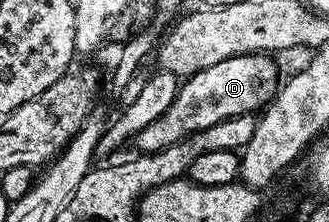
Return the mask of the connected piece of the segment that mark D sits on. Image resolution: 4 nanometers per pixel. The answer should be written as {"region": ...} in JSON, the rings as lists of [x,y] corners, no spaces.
{"region":[[[266,52],[232,56],[228,60],[220,60],[220,64],[212,64],[212,68],[204,68],[191,74],[179,85],[171,107],[137,135],[136,144],[139,146],[137,149],[144,154],[154,154],[157,150],[176,145],[191,134],[197,134],[199,130],[207,130],[229,118],[235,118],[240,114],[251,114],[265,107],[273,101],[280,87],[278,66],[270,58],[273,57]]]}

